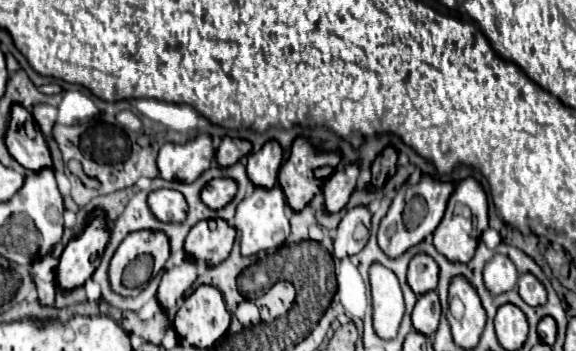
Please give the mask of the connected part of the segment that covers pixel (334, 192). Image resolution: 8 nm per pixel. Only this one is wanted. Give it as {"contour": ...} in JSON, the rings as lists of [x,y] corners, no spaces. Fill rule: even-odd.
{"contour":[[[348,165],[342,171],[336,171],[326,183],[324,183],[324,209],[326,213],[338,213],[346,207],[350,195],[356,189],[358,179],[358,167]]]}

